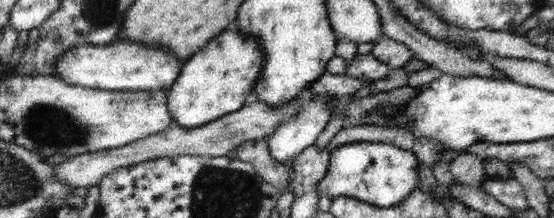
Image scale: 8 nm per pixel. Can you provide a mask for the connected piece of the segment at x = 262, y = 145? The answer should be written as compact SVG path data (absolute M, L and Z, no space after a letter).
M265 138L247 140L235 147L233 156L243 162L252 164L253 169L263 180L278 190L286 190L290 186L292 173L269 151L268 140Z

